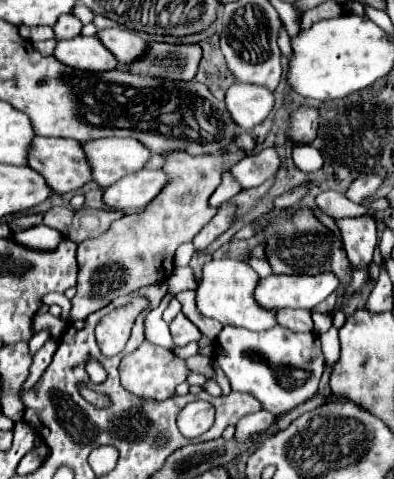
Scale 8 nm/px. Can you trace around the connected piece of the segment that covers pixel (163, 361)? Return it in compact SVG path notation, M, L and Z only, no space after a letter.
M147 341L141 343L141 347L137 347L131 355L123 357L121 365L119 365L119 373L121 373L121 385L141 397L141 399L169 399L173 395L173 389L185 381L185 377L189 375L185 361L177 359L171 351L163 349L163 347L155 347Z

